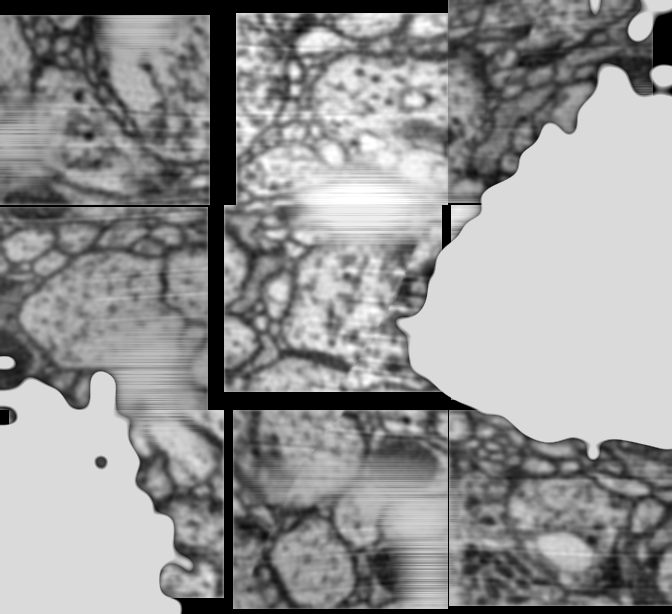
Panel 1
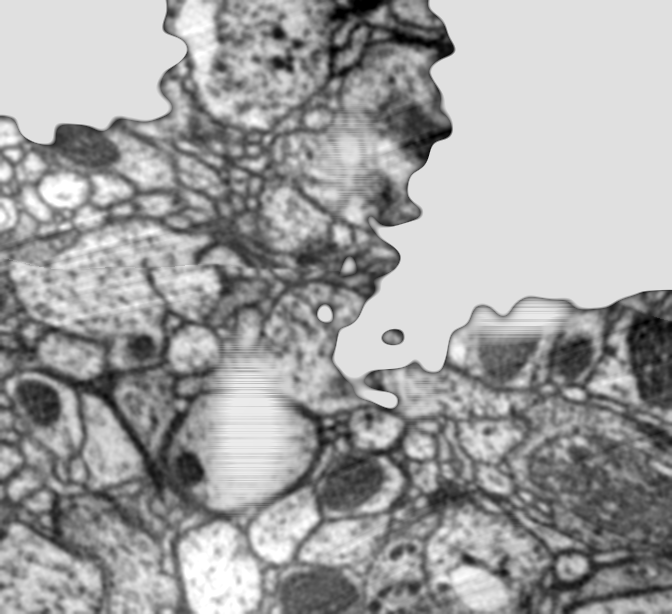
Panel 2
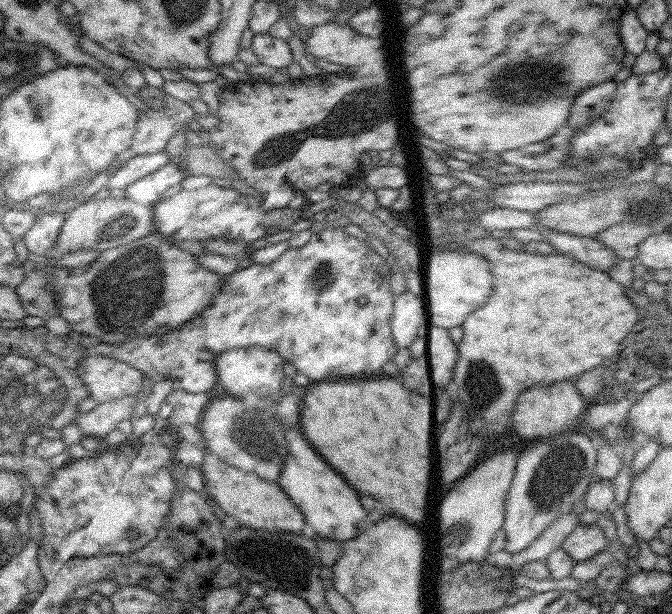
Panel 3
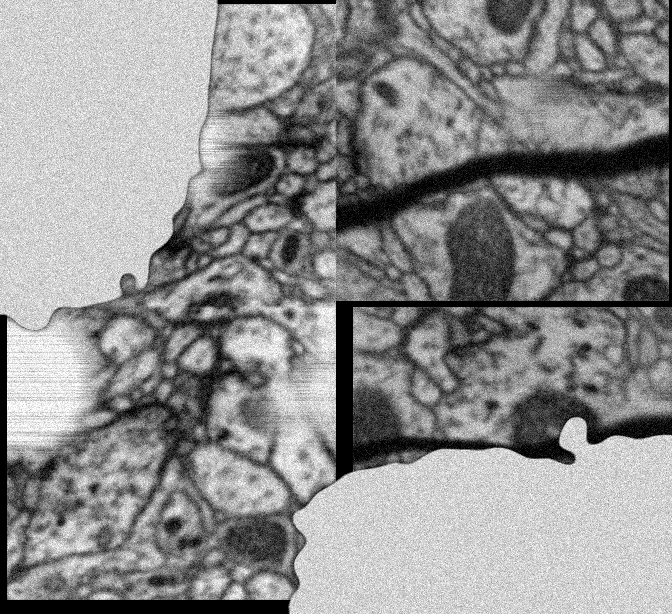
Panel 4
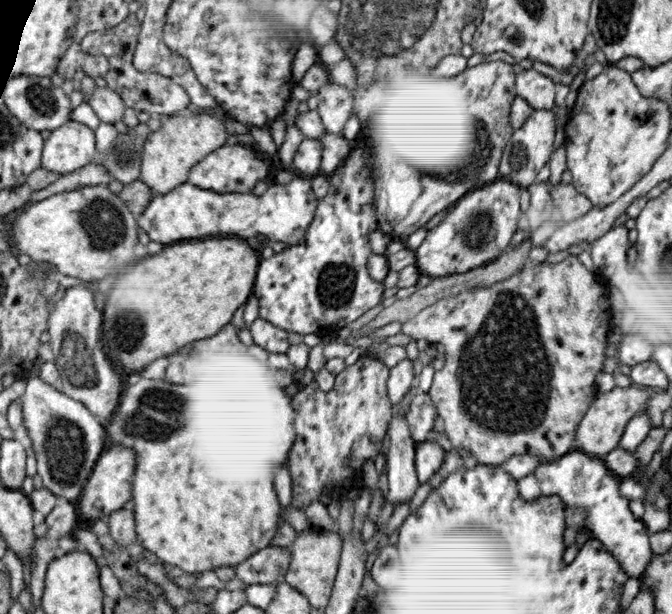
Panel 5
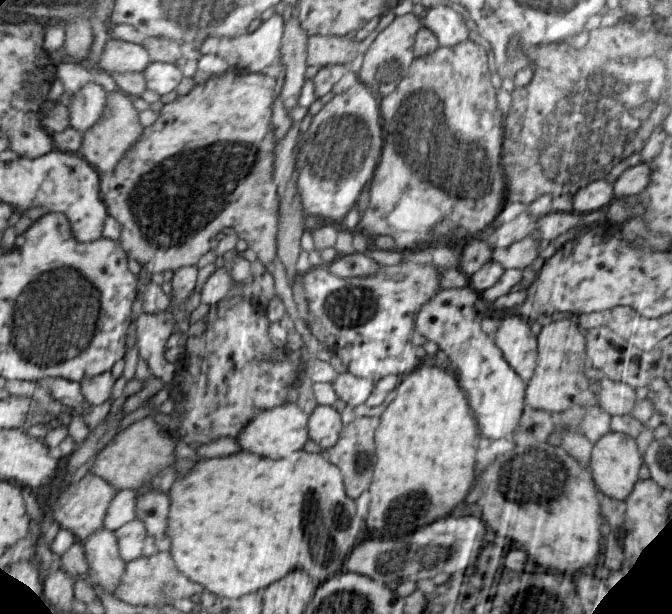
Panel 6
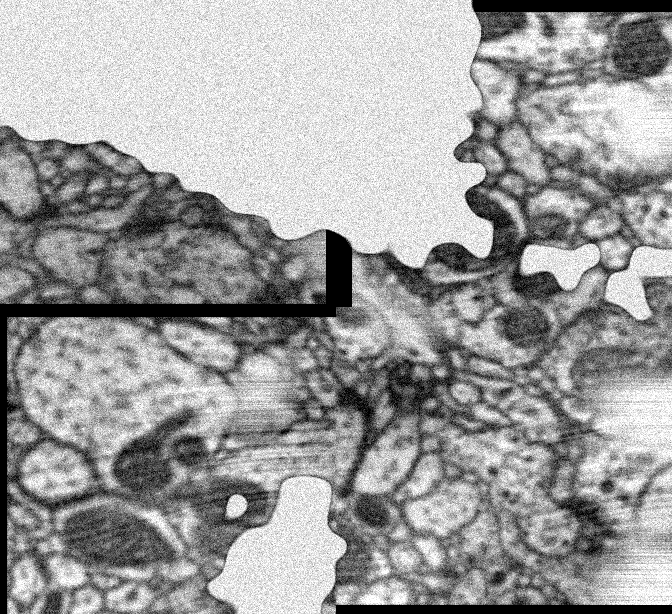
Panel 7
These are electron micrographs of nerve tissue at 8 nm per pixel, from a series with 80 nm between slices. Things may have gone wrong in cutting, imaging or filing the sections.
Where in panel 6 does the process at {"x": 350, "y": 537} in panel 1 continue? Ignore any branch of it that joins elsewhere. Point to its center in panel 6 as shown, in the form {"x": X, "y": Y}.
{"x": 448, "y": 319}

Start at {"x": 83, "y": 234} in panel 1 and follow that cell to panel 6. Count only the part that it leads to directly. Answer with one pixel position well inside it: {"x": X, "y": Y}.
{"x": 81, "y": 509}

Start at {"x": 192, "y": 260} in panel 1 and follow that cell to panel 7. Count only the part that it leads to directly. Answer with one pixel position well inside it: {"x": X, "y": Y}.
{"x": 207, "y": 348}

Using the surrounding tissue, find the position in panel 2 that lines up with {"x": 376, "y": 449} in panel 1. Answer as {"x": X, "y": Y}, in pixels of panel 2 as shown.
{"x": 333, "y": 457}

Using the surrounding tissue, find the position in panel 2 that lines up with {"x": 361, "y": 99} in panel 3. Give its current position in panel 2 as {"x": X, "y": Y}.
{"x": 406, "y": 105}

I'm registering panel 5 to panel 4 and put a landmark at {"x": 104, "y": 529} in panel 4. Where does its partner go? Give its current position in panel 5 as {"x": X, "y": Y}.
{"x": 185, "y": 33}

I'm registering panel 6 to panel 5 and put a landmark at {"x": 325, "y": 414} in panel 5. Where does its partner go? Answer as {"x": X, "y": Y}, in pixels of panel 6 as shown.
{"x": 247, "y": 370}

